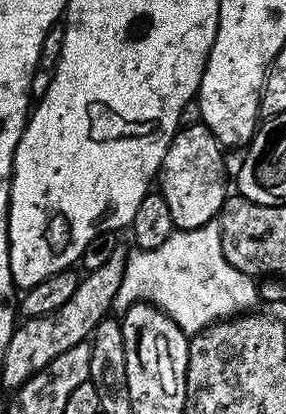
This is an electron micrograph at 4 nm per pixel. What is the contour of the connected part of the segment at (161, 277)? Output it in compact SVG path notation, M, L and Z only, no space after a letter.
M214 220L197 229L172 233L157 249L136 249L127 254L115 308L123 311L139 301L157 305L178 323L183 333L192 335L198 329L196 309L204 313L203 320L208 323L244 315L257 308L260 290L257 278L226 263L226 255L222 255L220 222Z

